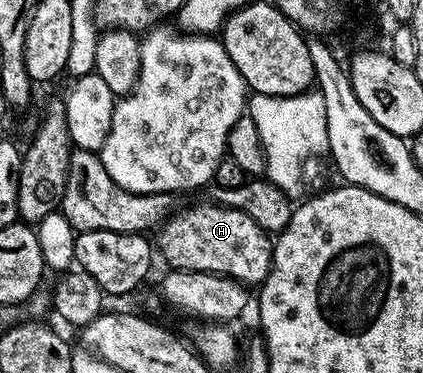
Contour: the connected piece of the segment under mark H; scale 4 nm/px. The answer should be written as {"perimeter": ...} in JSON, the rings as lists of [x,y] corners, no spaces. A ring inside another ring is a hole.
{"perimeter":[[[212,201],[184,207],[174,211],[156,232],[160,258],[162,255],[170,268],[226,275],[246,285],[265,282],[273,260],[273,243],[254,219],[239,209],[222,207]]]}

